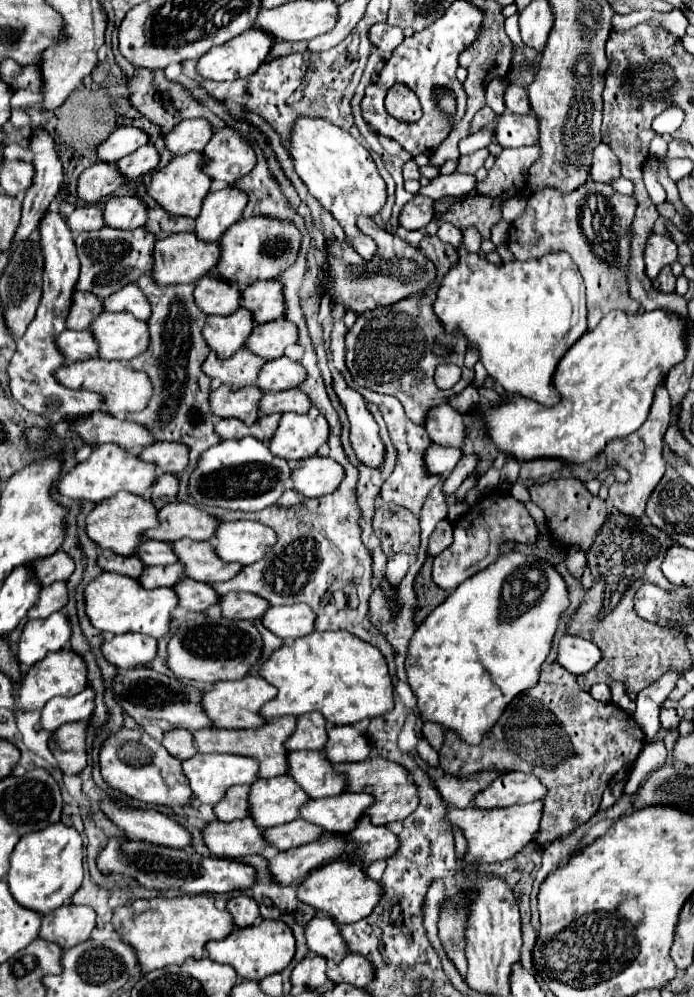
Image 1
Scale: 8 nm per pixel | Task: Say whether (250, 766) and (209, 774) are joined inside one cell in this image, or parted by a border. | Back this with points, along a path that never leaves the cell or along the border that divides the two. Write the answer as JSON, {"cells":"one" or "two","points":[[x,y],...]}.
{"cells":"one","points":[[228,771]]}

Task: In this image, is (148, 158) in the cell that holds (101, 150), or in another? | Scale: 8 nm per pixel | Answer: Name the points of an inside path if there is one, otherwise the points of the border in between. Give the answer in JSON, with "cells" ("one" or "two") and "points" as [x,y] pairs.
{"cells":"two","points":[[115,164],[122,157],[126,157],[126,155],[136,151],[138,147],[149,144]]}

